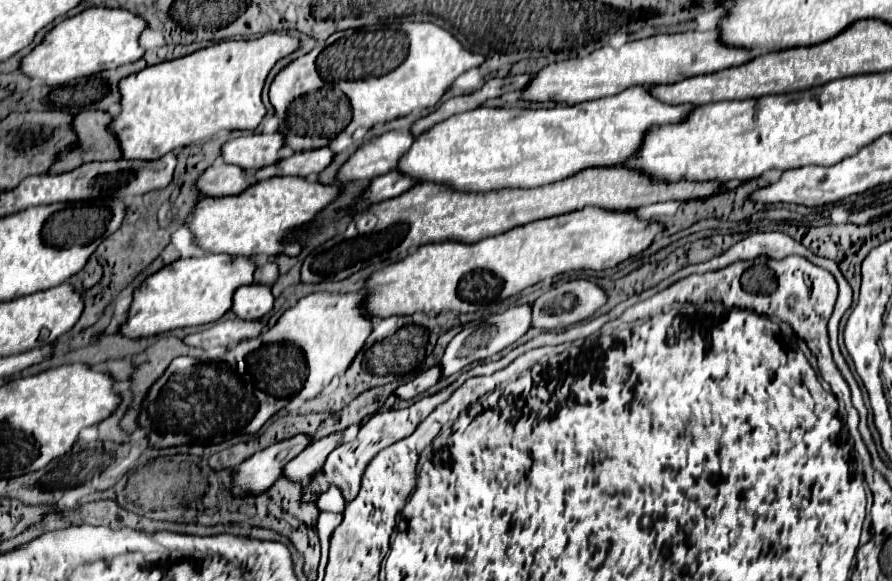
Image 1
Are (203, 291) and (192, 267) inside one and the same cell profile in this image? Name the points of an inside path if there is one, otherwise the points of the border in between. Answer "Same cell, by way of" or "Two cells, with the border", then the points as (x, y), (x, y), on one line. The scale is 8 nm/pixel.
Same cell, by way of (203, 265)

